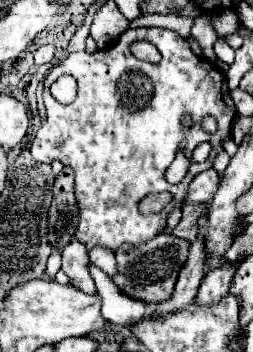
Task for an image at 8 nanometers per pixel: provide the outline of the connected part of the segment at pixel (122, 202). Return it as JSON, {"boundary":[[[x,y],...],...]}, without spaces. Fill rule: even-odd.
{"boundary":[[[168,28],[126,30],[110,48],[102,48],[94,54],[70,54],[44,80],[44,104],[48,118],[36,132],[30,152],[36,162],[52,164],[58,158],[74,170],[74,192],[80,210],[76,236],[88,250],[94,246],[116,250],[124,242],[142,244],[152,240],[164,226],[166,214],[182,206],[192,178],[208,170],[216,154],[222,152],[222,138],[230,138],[230,124],[236,114],[224,74],[208,64],[206,58],[196,56],[188,42]],[[134,40],[156,44],[162,60],[158,64],[136,60],[128,48]],[[62,74],[72,74],[78,82],[78,94],[68,106],[56,102],[50,94],[52,82]],[[184,114],[194,118],[192,128],[182,128],[180,118]],[[204,116],[216,120],[218,130],[214,134],[204,132]],[[202,142],[212,146],[206,162],[192,162],[180,184],[168,184],[164,172],[176,152],[182,148],[190,158]],[[154,192],[170,192],[172,202],[158,214],[140,214],[140,200]]]}

